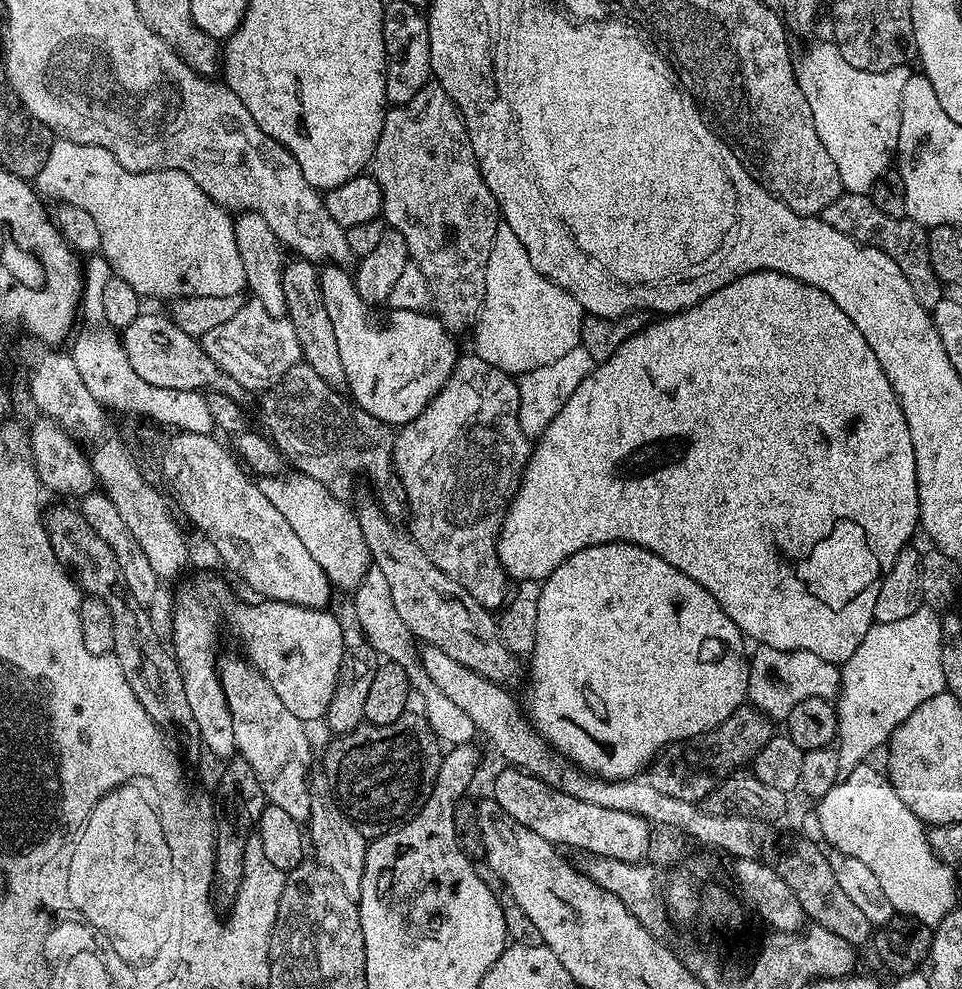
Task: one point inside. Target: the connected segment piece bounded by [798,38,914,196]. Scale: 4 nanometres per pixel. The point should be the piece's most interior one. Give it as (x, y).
(857, 114)

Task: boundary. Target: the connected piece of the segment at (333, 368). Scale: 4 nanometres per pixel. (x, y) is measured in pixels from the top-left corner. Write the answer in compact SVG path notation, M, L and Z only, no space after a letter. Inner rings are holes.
M292 258L285 263L284 273L282 274L282 294L284 295L284 311L286 319L294 326L294 334L298 334L298 346L300 347L300 354L303 363L310 366L310 370L314 370L314 374L318 374L318 378L322 378L322 382L326 382L331 388L337 390L347 389L346 370L342 370L342 357L338 351L338 337L334 334L334 322L330 322L330 314L326 314L326 302L322 302L322 290L320 289L320 274L317 265L310 260L302 260L299 258Z

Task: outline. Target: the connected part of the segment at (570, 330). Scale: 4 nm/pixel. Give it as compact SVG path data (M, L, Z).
M497 223L494 242L490 246L490 258L486 258L484 304L474 325L474 355L482 358L482 362L490 362L490 366L509 374L533 372L538 370L538 366L555 362L558 358L563 358L569 350L580 347L580 331L585 315L584 307L580 305L578 298L574 298L574 294L534 270L530 254L526 254L526 246L518 242L518 234L514 234L508 224Z

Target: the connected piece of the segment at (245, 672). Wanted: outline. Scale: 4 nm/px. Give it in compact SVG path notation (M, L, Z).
M243 655L228 656L219 661L218 675L220 685L226 698L226 706L230 710L230 722L234 726L234 742L239 759L250 762L254 774L264 791L265 801L271 806L279 806L286 810L290 818L304 822L312 814L313 793L308 793L308 767L312 764L312 744L304 733L305 721L299 720L274 694L274 686Z

